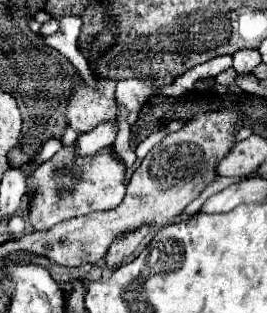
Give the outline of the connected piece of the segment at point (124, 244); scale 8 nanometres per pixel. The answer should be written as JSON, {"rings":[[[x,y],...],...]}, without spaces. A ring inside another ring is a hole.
{"rings":[[[142,227],[140,231],[132,231],[130,235],[124,235],[122,239],[118,239],[118,243],[114,243],[114,247],[110,247],[110,251],[106,255],[106,265],[112,265],[116,269],[122,263],[126,263],[138,249],[140,241],[148,235],[148,231],[150,231],[148,227]]]}

